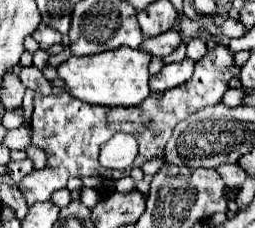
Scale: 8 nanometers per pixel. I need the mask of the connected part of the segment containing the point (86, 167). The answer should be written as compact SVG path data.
M218 45L216 51L204 55L196 63L196 69L194 69L194 75L190 81L186 81L184 85L178 85L174 89L168 89L168 91L154 91L154 93L150 93L150 97L146 97L146 101L142 101L142 105L132 105L130 109L122 109L122 107L106 109L104 105L90 105L90 103L78 101L68 91L52 93L52 95L36 93L34 95L34 113L32 113L32 123L30 123L32 143L46 151L48 161L46 161L46 167L34 169L20 181L18 187L20 187L22 195L26 197L28 205L32 205L36 201L48 201L54 191L58 191L60 187L66 187L66 181L70 177L84 179L84 177L98 173L102 177L118 179L118 177L126 175L126 173L118 173L112 169L104 169L98 163L100 147L110 137L114 137L114 133L118 133L118 131L138 135L138 145L140 145L138 167L144 161L148 161L150 157L156 157L156 155L162 157L164 145L168 143L174 127L180 121L184 121L186 117L204 109L206 105L220 103L224 91L228 89L230 77L236 77L236 75L238 75L238 69L234 67L234 59L232 59L228 47Z

